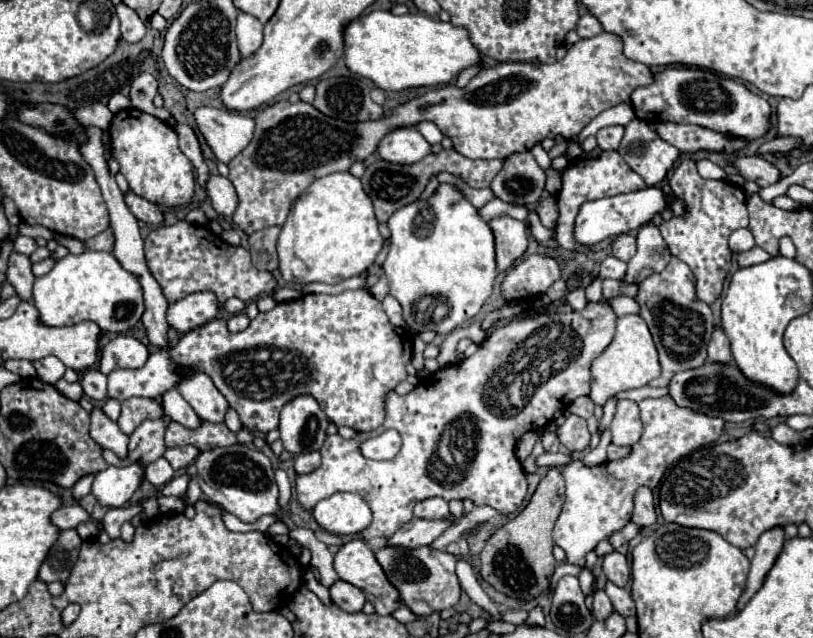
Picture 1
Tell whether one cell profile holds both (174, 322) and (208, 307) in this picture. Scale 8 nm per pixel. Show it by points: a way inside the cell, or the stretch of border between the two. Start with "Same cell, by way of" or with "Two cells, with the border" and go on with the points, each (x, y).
Same cell, by way of (187, 311)

